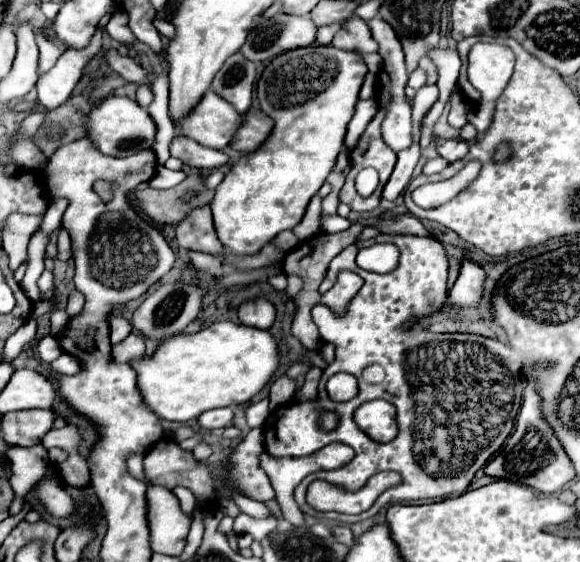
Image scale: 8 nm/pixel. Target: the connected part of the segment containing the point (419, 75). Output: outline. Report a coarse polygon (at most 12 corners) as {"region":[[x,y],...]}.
{"region":[[417,68],[409,74],[409,86],[419,90],[427,84],[427,72]]}

